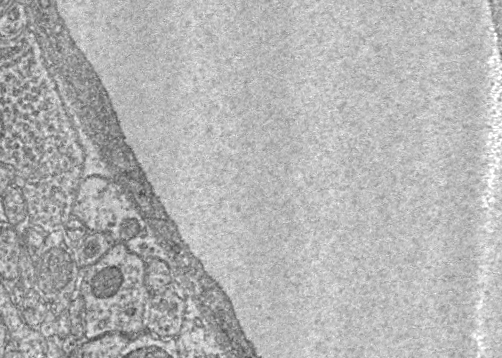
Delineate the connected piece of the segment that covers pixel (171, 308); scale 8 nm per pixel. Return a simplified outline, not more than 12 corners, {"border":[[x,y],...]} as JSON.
{"border":[[173,288],[150,295],[145,332],[176,338],[185,304]]}

